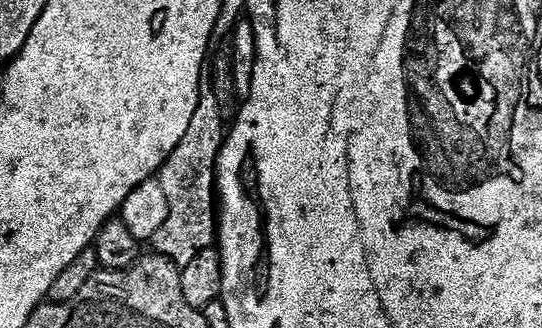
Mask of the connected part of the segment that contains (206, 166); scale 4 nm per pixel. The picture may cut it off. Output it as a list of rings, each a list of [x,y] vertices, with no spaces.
[[[204,70],[199,83],[197,110],[193,110],[189,130],[185,130],[185,138],[177,142],[177,150],[169,154],[157,177],[161,190],[165,190],[165,199],[169,202],[169,215],[161,230],[157,230],[153,247],[158,255],[172,260],[180,270],[189,266],[189,262],[193,262],[201,250],[216,243],[217,169],[221,163],[224,139],[225,123],[217,106],[216,95],[213,94],[211,73]]]

